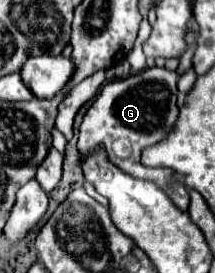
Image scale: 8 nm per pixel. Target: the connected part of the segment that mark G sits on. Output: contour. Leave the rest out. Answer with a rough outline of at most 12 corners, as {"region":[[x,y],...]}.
{"region":[[149,67],[109,81],[79,127],[81,157],[153,181],[179,209],[171,169],[141,165],[179,113],[177,71]]}

